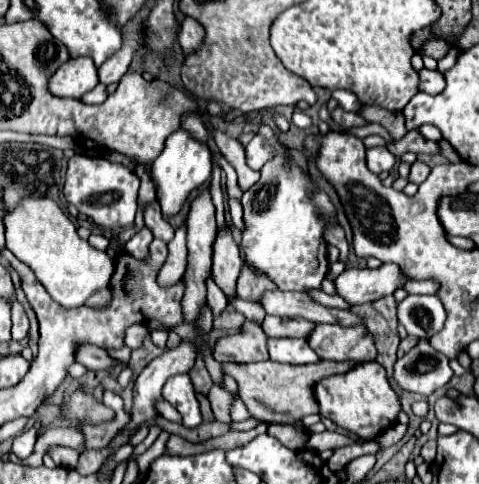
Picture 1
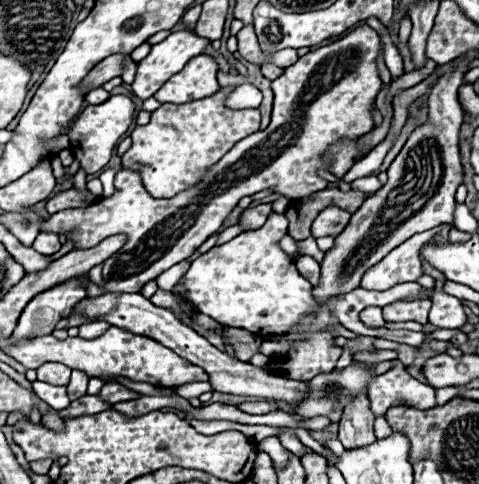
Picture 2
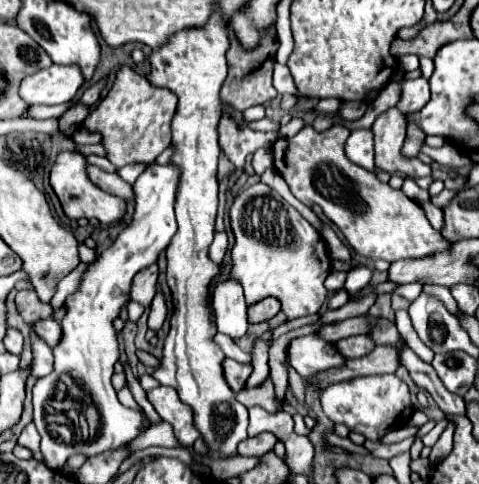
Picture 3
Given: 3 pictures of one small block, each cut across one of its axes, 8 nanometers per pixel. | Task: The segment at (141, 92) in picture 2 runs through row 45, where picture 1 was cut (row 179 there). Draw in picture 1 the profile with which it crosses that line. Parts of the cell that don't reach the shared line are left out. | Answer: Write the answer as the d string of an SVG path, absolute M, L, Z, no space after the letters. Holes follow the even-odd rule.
M184 128L172 132L166 138L166 148L162 150L162 154L156 158L156 162L152 164L152 176L158 184L158 192L160 192L160 206L162 206L162 214L174 216L180 212L184 200L188 198L188 194L192 190L198 190L212 174L212 152L210 148L196 140L190 132L186 132Z

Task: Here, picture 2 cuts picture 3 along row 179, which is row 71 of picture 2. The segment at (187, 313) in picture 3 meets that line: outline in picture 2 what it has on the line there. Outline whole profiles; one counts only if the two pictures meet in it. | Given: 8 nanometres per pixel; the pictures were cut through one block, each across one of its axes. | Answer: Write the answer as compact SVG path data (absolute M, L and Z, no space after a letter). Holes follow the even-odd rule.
M206 54L194 56L182 68L182 72L178 72L176 76L164 82L164 86L154 94L154 98L160 104L166 104L166 102L186 104L192 100L208 98L220 90L216 72L218 72L218 64L212 56L206 56Z

